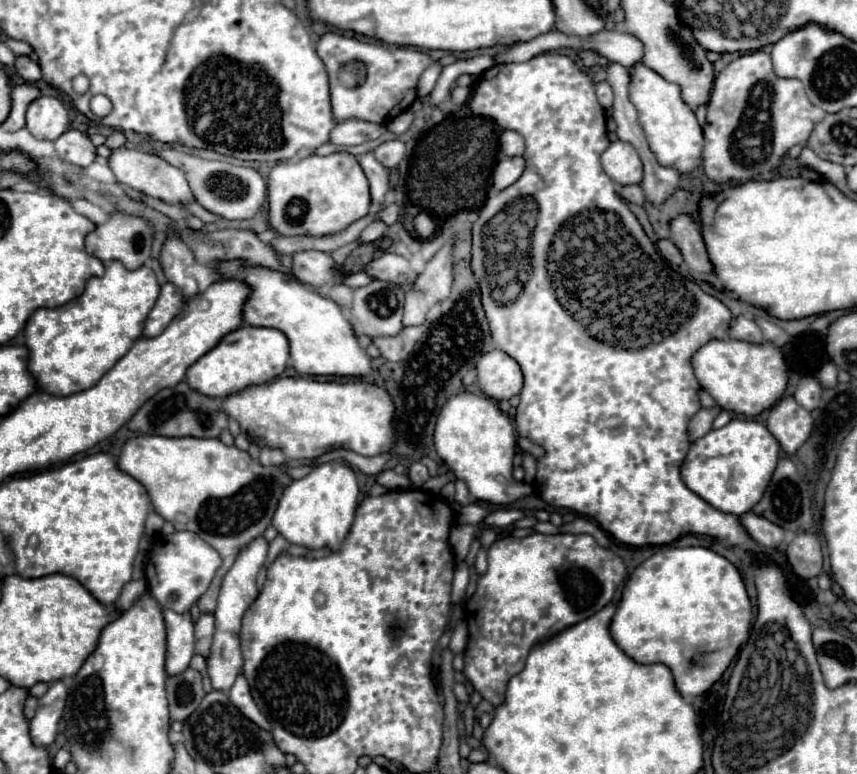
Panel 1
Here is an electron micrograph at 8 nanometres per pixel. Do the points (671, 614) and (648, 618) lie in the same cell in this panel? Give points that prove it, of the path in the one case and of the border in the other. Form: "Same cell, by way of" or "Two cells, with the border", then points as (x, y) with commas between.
Same cell, by way of (659, 612)

